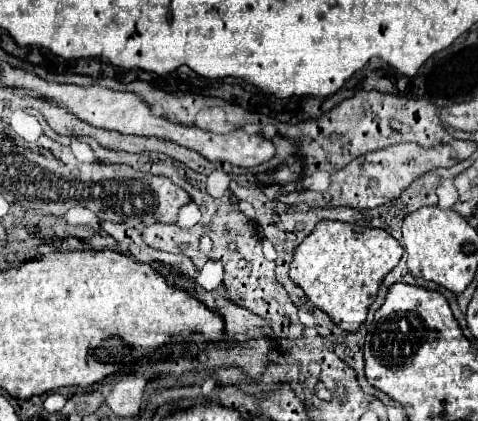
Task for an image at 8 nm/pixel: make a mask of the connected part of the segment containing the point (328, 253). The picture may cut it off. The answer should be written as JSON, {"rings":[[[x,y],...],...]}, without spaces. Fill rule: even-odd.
{"rings":[[[320,221],[314,231],[296,247],[292,263],[290,263],[290,279],[302,287],[306,297],[322,311],[330,315],[330,319],[342,327],[344,331],[356,331],[366,321],[366,311],[372,305],[380,281],[398,265],[402,257],[400,243],[382,229],[364,229],[344,221]]]}

